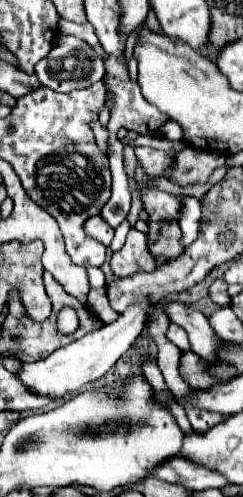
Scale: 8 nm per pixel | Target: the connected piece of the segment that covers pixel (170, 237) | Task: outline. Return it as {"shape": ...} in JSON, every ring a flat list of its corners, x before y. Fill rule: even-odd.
{"shape":[[163,223,159,241,155,245,149,245,149,247,151,247,151,251,157,257,165,257,165,259,171,261,171,259,177,259,183,253,179,239,181,239,179,225,175,225,175,223]]}

